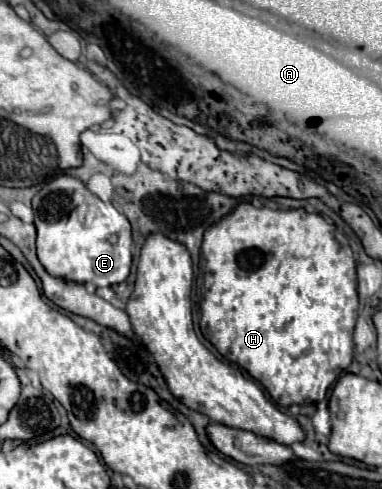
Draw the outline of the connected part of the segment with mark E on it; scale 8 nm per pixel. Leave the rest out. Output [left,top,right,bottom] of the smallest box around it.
[33,176,133,286]

